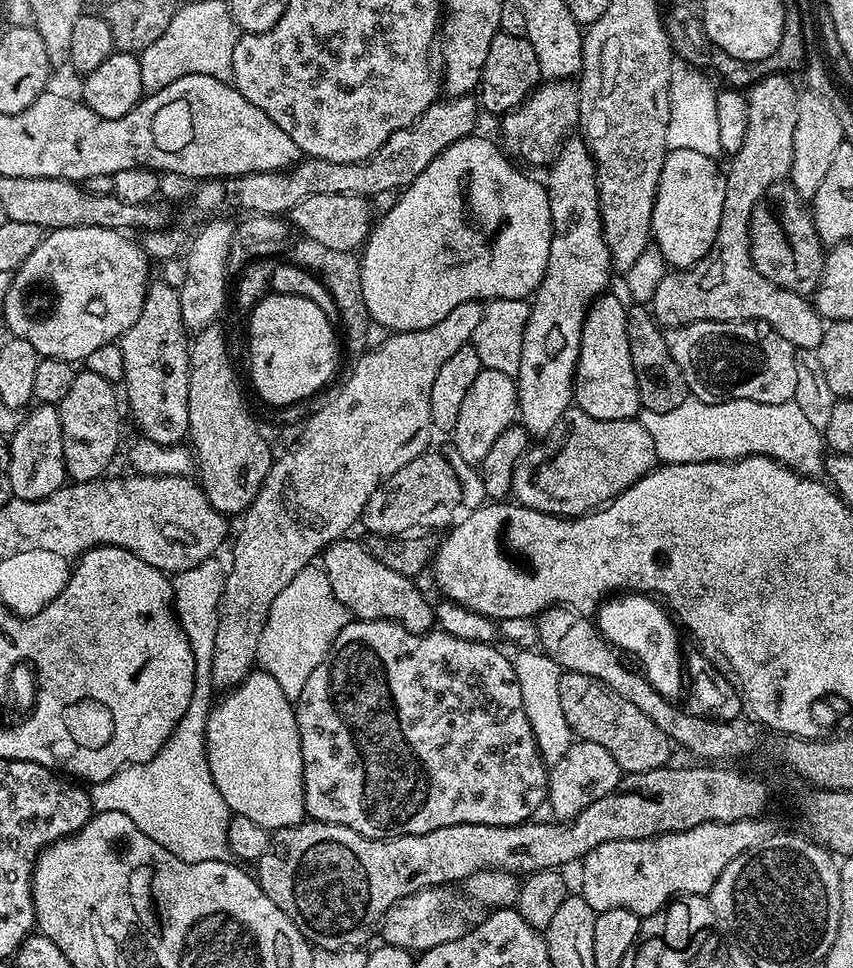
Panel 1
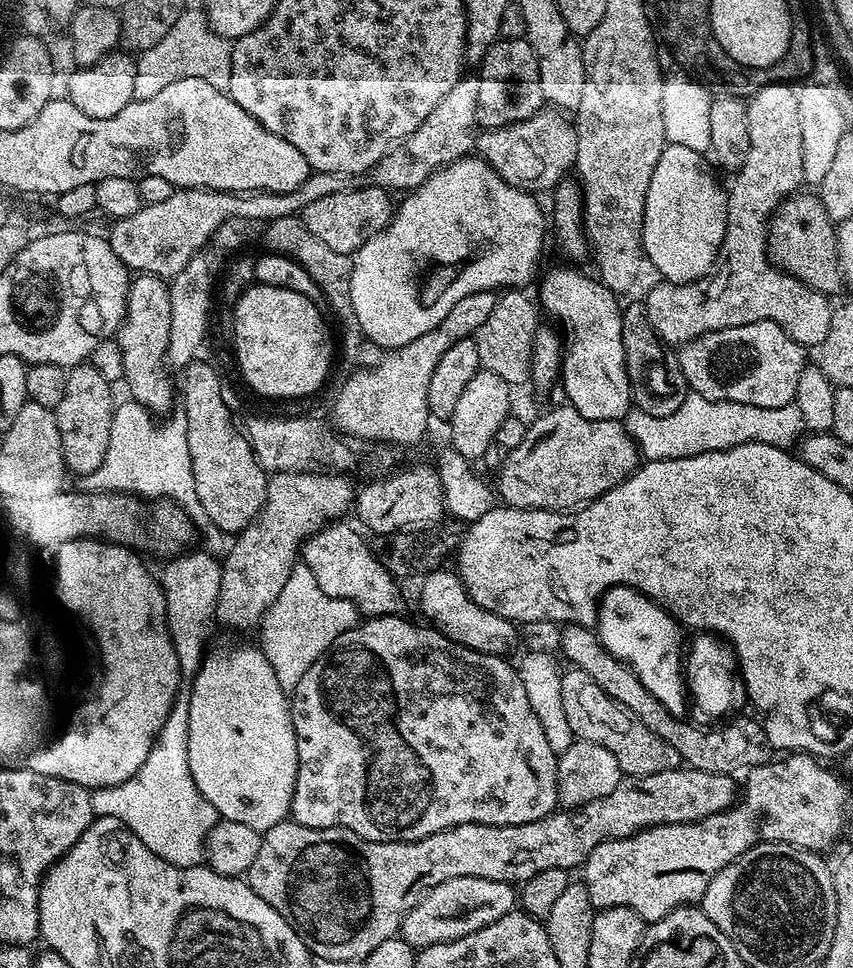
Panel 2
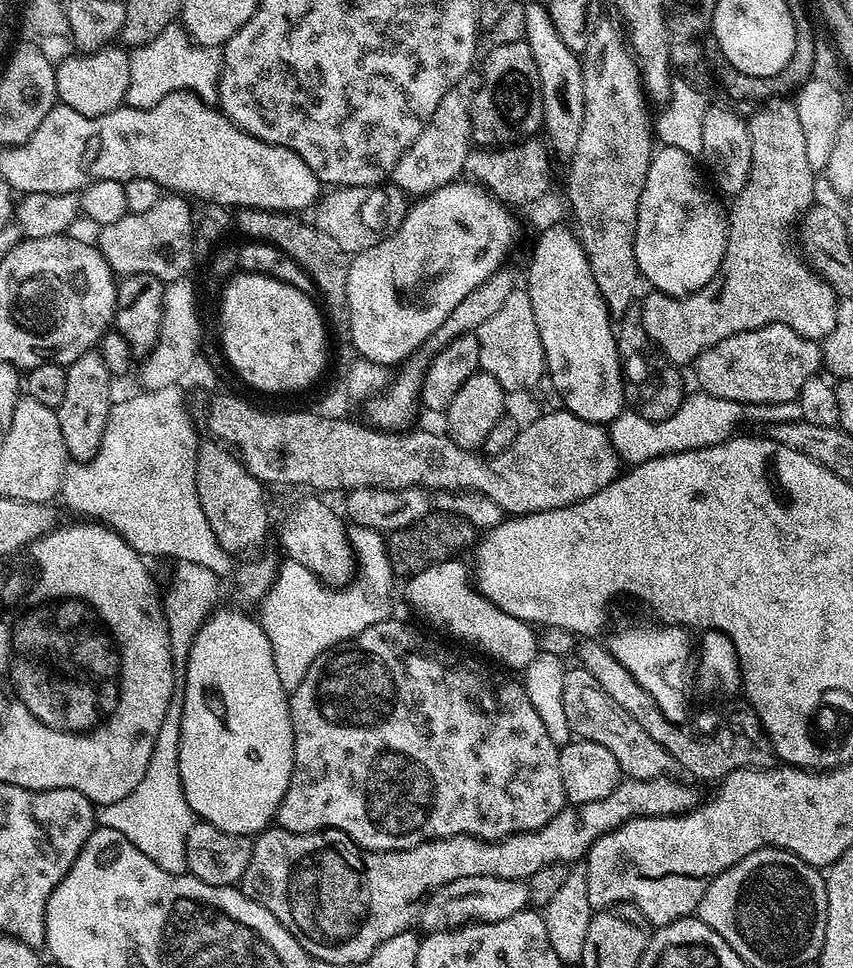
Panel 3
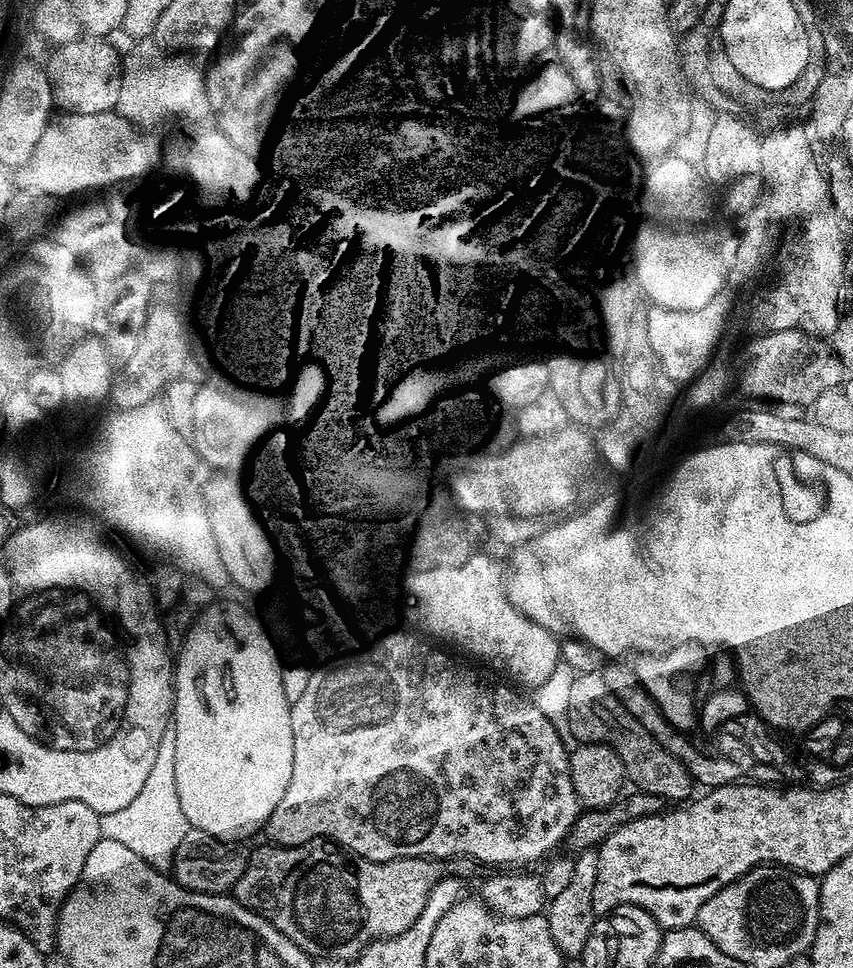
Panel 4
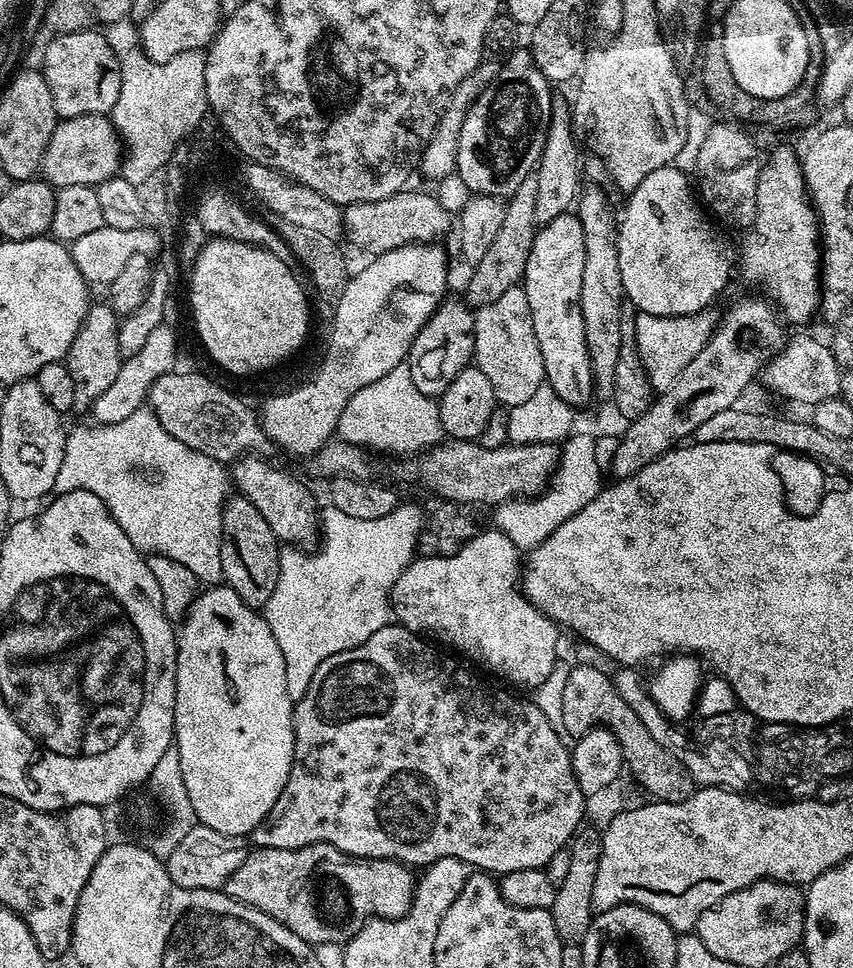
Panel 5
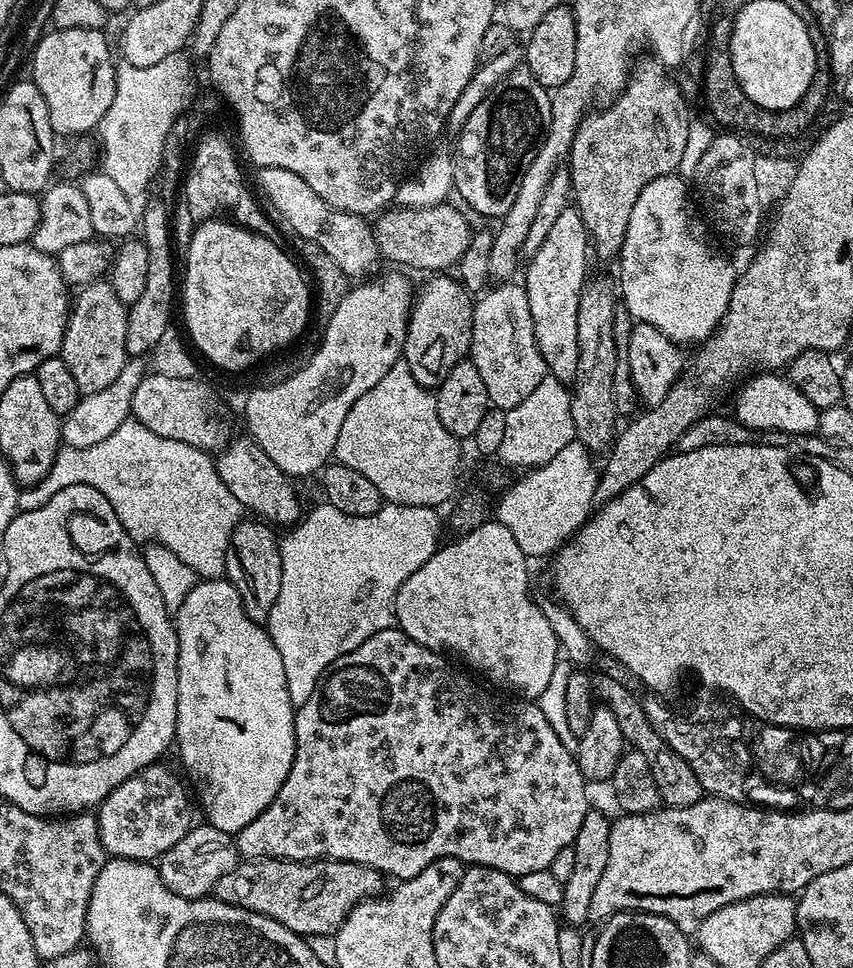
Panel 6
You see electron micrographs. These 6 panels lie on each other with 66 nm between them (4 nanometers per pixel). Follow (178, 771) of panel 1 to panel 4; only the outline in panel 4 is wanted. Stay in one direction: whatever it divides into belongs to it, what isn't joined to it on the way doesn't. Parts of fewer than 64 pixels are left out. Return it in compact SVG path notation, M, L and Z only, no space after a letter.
M169 726L162 738L162 746L158 746L158 758L154 758L154 766L142 785L142 791L128 805L122 806L122 810L114 810L114 814L102 820L102 832L107 839L126 842L126 846L161 870L173 867L178 846L182 838L186 838L190 827L178 798L178 782L174 778L175 753L176 729Z

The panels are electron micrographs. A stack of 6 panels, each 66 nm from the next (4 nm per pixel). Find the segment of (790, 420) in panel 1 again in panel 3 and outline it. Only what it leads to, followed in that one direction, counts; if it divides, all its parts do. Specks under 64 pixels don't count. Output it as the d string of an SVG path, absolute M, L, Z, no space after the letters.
M699 390L693 392L693 396L692 393L685 395L678 410L674 410L674 414L670 414L670 418L665 420L647 420L642 418L642 414L631 410L620 412L612 419L611 424L607 425L608 437L625 465L635 466L659 456L720 444L739 429L736 427L743 422L744 416L748 420L757 420L765 426L801 419L800 406L796 402L743 405L712 396L708 392Z

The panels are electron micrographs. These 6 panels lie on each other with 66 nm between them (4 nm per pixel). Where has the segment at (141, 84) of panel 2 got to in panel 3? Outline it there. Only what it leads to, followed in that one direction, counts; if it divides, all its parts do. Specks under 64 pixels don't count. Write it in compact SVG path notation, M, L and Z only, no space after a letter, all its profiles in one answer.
M173 26L162 30L154 42L131 49L130 86L126 104L129 108L153 108L166 94L175 92L195 92L201 98L216 96L216 86L220 82L221 57L216 57L213 49L196 43L183 27Z

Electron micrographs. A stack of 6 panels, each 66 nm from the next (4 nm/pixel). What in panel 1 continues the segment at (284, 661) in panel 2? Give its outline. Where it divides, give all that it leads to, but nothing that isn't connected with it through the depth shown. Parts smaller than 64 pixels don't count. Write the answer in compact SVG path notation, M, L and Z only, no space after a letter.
M316 566L304 568L270 606L270 614L258 642L256 659L259 667L268 672L278 686L282 686L282 694L286 694L288 700L299 701L306 678L310 678L310 674L314 674L316 667L328 657L334 638L338 638L349 622L348 608L334 598L323 571Z

